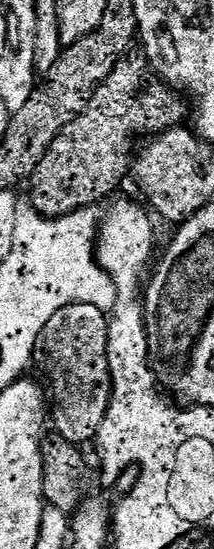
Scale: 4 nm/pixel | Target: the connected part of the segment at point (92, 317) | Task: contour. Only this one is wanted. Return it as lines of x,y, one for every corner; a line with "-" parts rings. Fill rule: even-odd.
90,304
64,306
49,319
35,344
37,363
42,363
50,379
48,396
52,401
52,428
57,435
79,446
97,437
108,414
114,379
108,366
107,313

